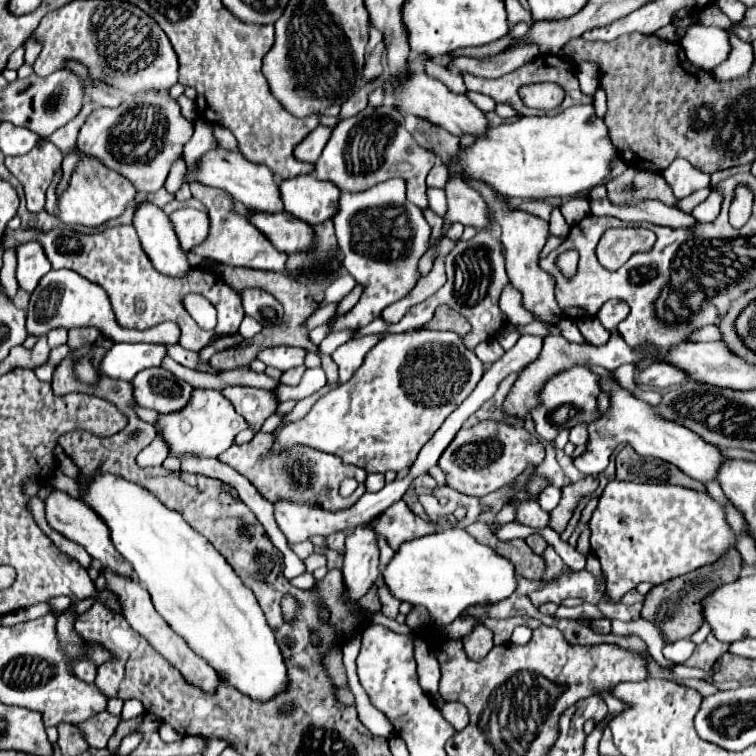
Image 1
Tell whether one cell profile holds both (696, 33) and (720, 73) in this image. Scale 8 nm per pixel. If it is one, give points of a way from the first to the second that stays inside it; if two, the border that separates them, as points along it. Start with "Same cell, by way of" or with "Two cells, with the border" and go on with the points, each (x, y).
Two cells, with the border (712, 71), (712, 69), (724, 64), (729, 59), (729, 54), (732, 52), (729, 32)

